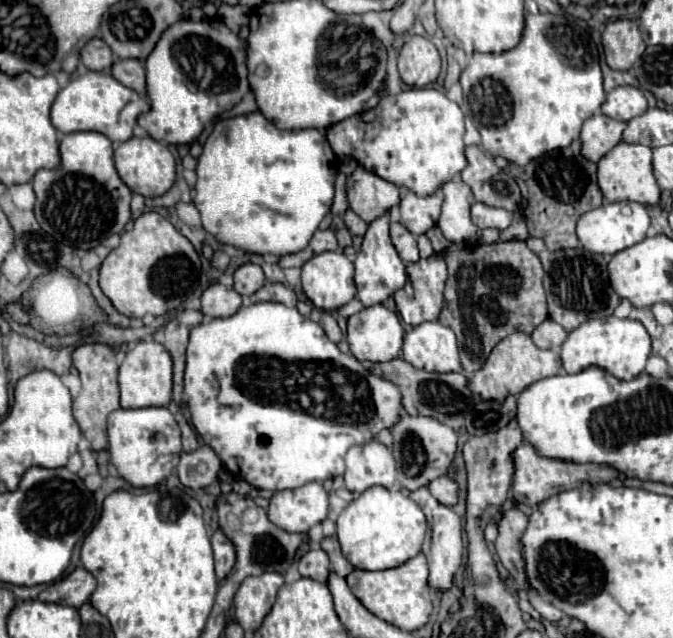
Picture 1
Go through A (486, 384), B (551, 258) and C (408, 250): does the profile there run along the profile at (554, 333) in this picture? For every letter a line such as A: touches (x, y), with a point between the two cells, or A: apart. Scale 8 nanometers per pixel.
A: touches (536, 344)
B: touches (557, 322)
C: apart

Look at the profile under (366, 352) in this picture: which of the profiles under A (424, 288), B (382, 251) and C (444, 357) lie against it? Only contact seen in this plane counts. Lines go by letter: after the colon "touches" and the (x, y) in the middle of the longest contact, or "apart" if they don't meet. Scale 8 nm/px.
A: touches (401, 319)
B: touches (374, 304)
C: touches (402, 342)

